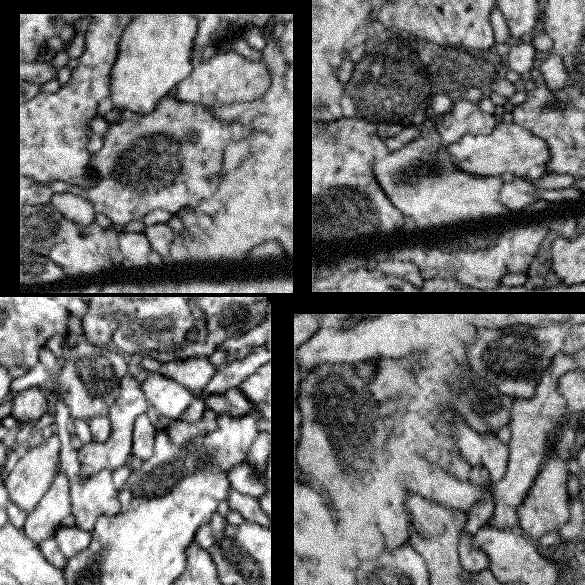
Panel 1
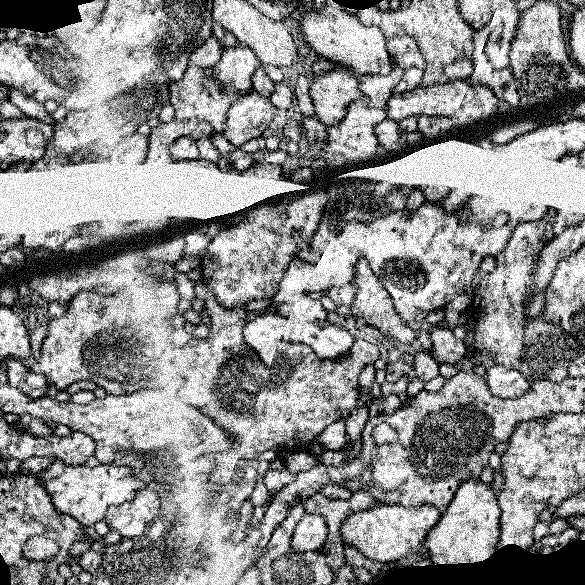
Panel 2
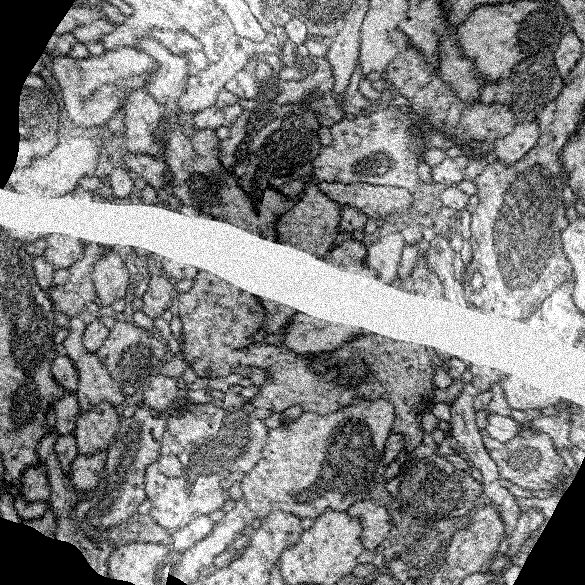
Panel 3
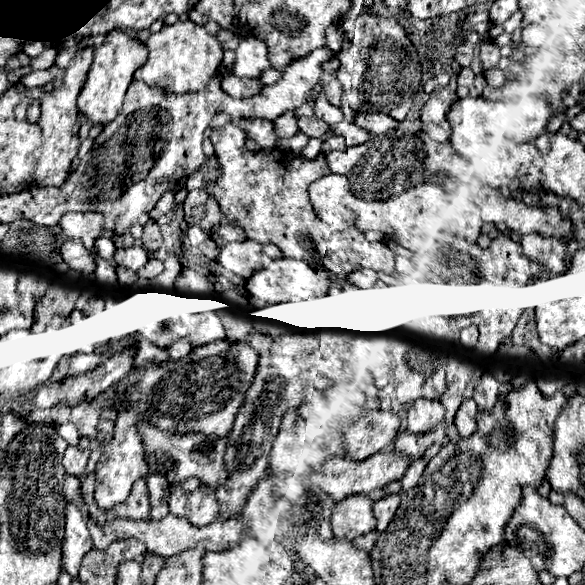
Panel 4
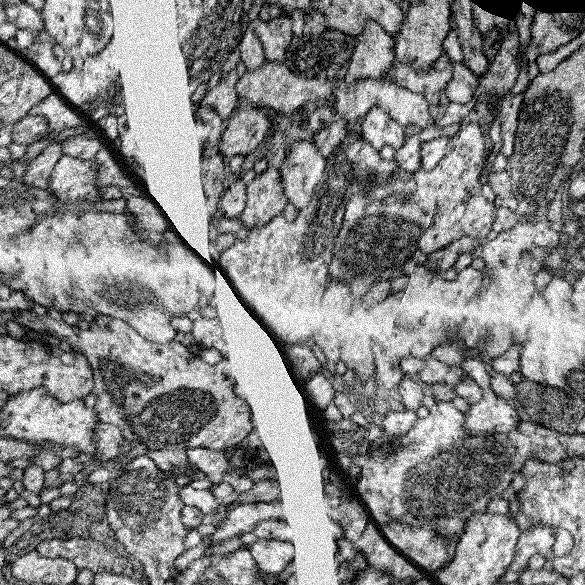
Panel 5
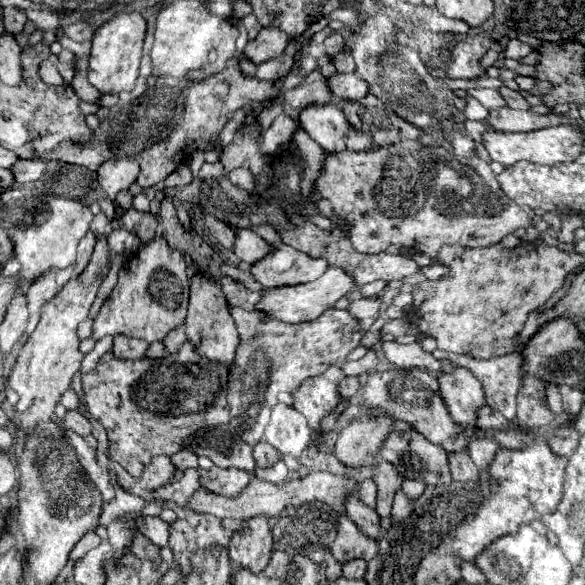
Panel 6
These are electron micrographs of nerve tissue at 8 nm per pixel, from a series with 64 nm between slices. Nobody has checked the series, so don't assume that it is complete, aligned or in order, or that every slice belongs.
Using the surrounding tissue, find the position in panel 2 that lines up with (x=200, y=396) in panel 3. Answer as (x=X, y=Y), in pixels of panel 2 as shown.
(x=178, y=282)

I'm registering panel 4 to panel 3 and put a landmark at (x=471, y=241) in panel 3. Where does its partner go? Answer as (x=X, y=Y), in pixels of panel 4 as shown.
(x=167, y=188)

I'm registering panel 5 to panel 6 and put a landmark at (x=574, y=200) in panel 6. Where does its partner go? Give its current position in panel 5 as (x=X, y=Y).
(x=24, y=351)

